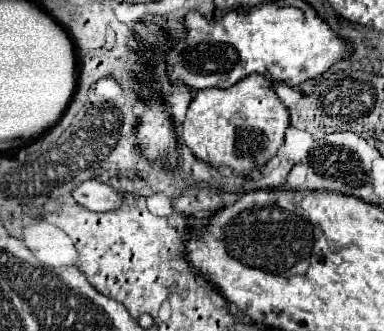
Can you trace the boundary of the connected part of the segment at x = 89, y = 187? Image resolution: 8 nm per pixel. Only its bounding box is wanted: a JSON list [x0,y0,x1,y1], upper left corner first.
[73,180,121,210]

